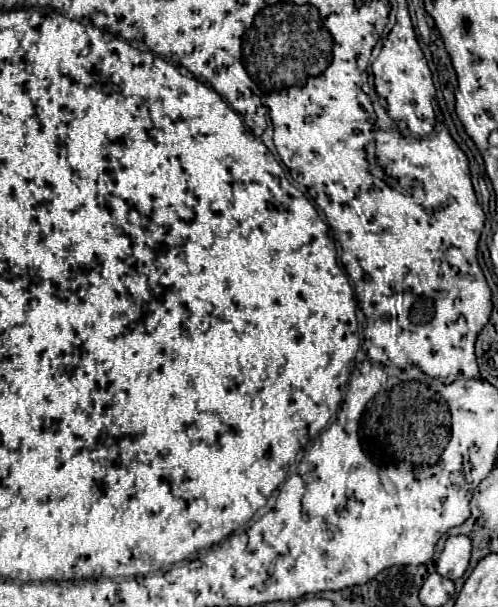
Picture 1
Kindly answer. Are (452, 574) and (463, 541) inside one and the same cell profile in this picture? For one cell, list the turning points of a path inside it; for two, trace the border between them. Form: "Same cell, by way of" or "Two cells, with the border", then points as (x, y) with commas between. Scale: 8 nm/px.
Same cell, by way of (454, 574)

